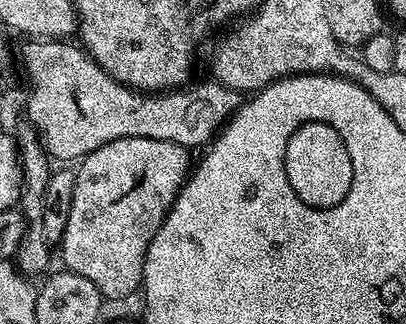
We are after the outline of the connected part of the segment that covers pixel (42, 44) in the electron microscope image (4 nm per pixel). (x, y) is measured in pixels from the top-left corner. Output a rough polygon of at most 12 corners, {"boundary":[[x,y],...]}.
{"boundary":[[30,39],[24,117],[48,157],[125,137],[205,146],[242,106],[213,79],[131,89]]}

